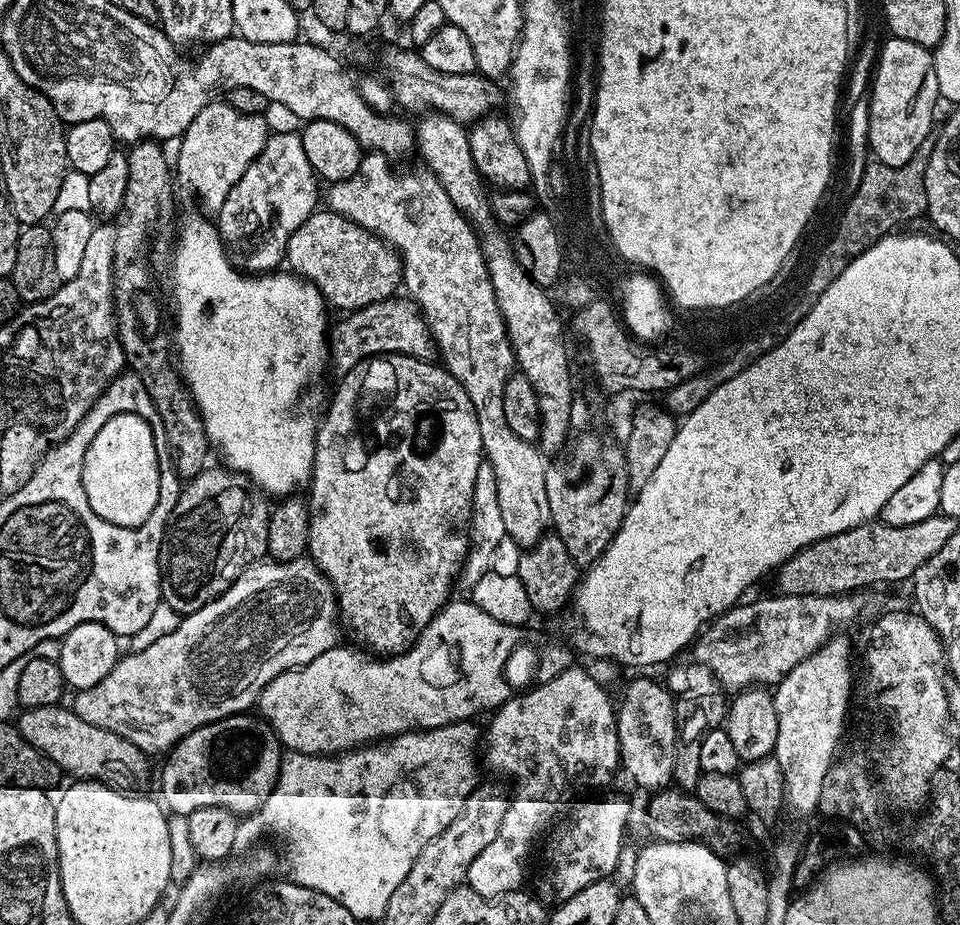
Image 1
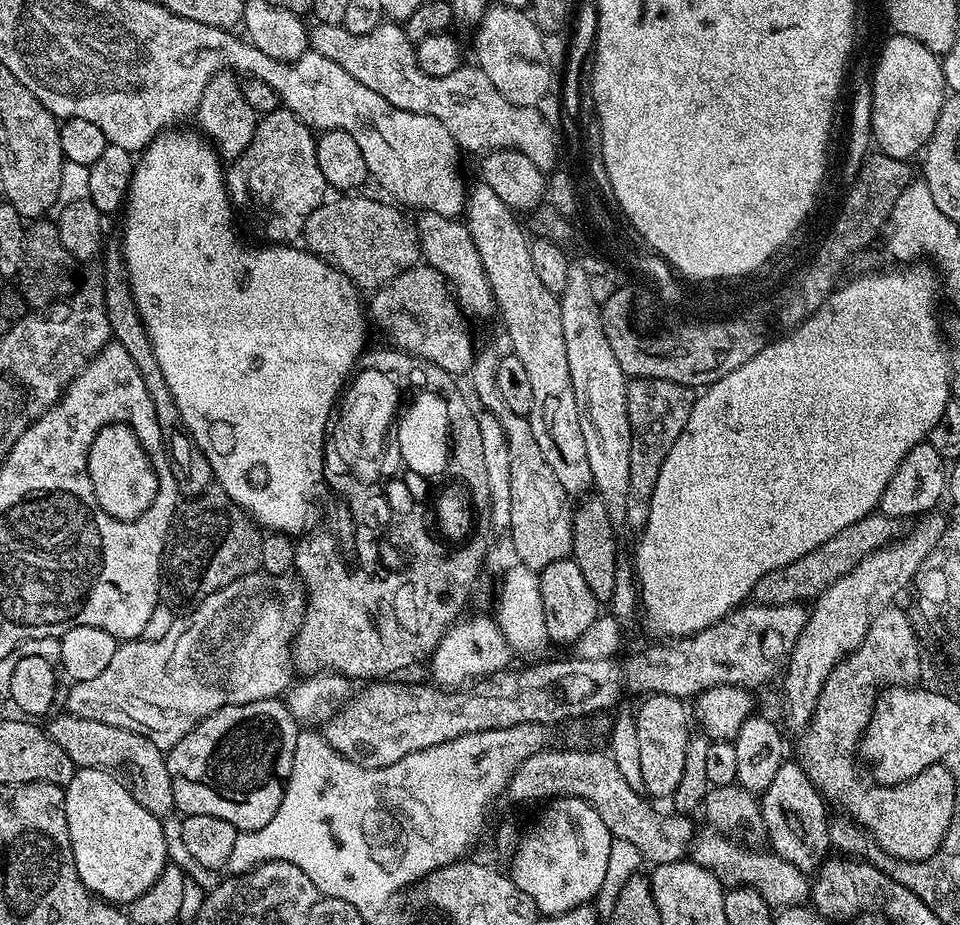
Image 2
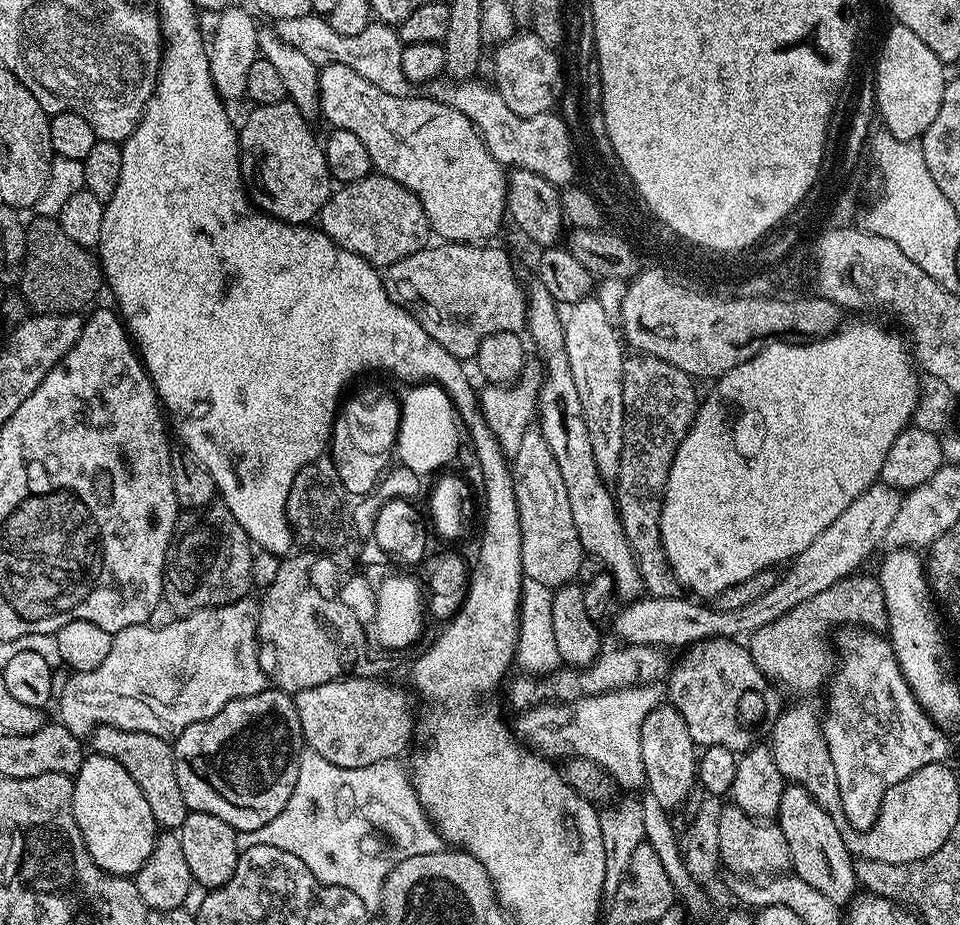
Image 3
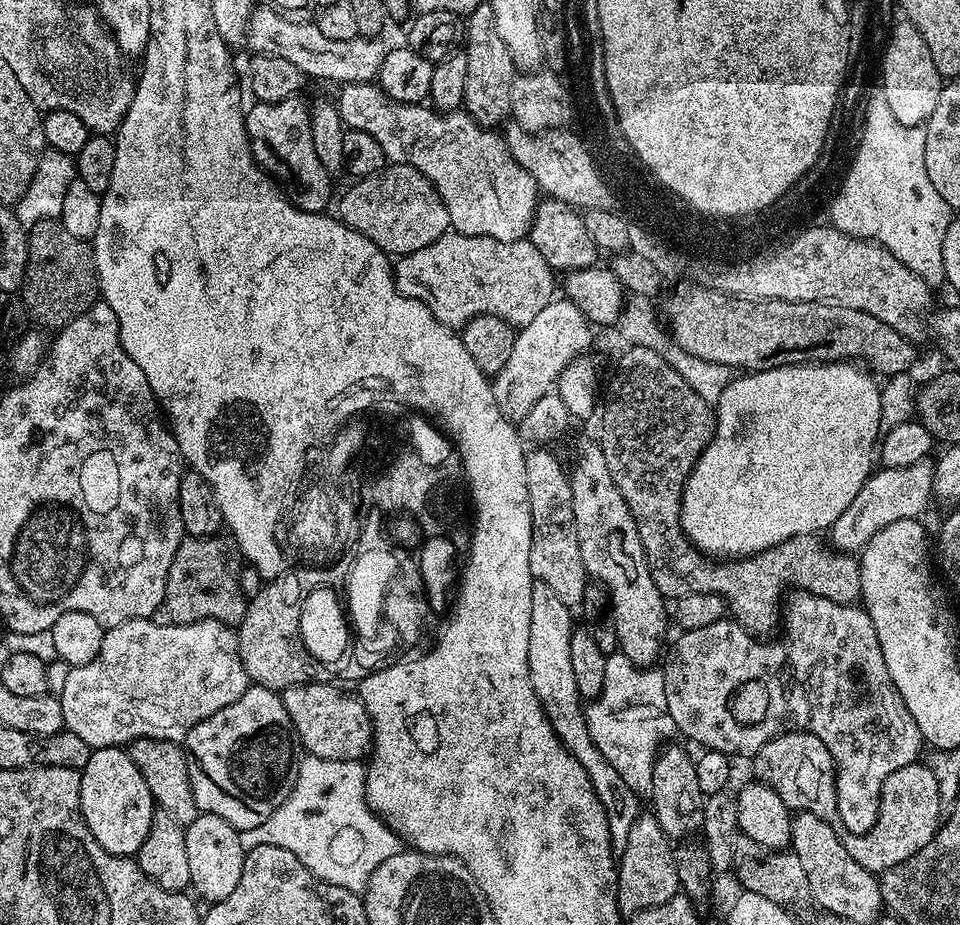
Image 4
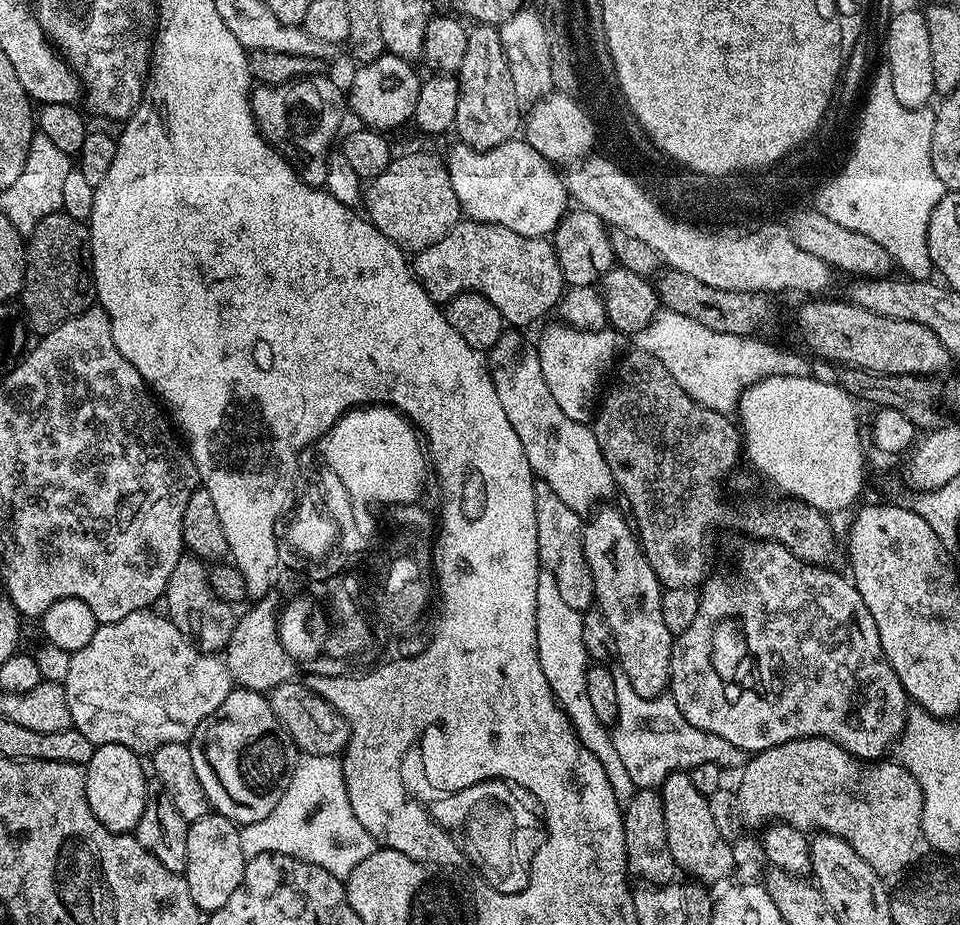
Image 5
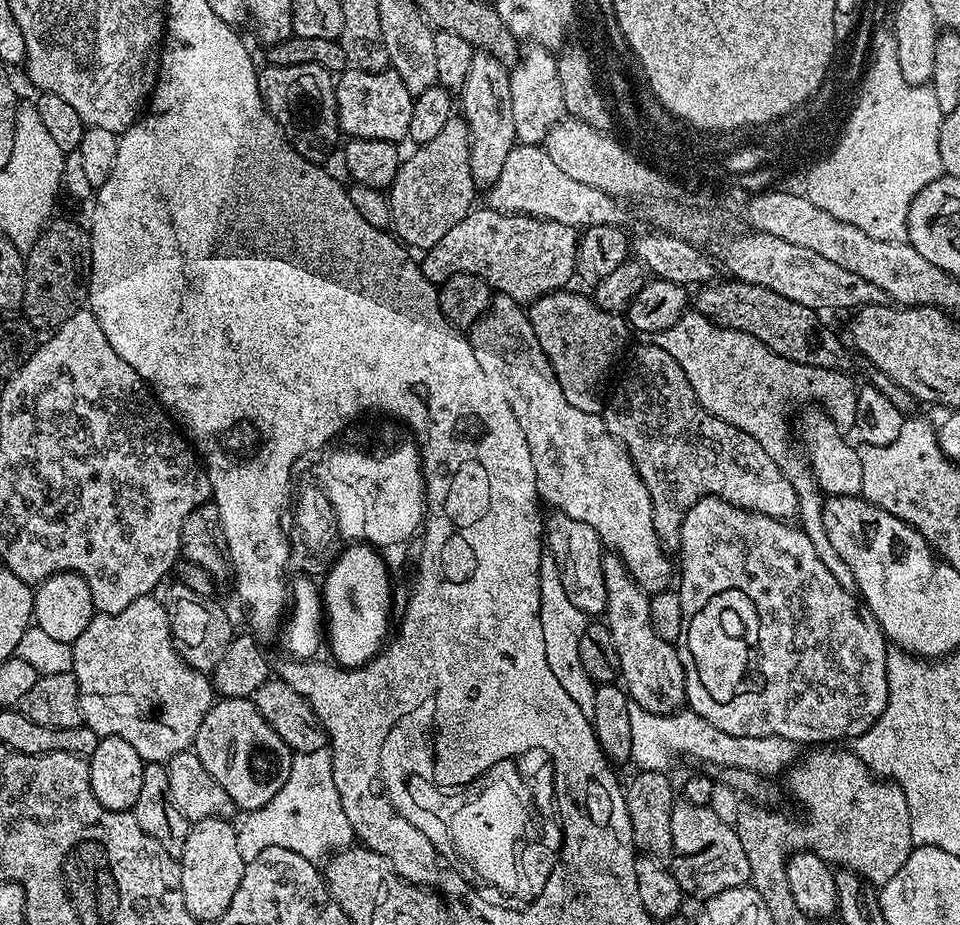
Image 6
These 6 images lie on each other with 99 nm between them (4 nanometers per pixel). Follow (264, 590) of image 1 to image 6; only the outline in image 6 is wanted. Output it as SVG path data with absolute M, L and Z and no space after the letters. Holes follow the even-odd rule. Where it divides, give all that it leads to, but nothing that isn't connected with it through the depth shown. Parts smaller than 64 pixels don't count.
M153 595L143 596L134 602L130 602L130 606L126 606L126 610L122 610L118 614L106 614L105 612L96 614L90 624L86 626L86 630L83 630L82 634L78 635L78 638L71 643L71 646L72 673L76 675L78 690L80 691L80 709L84 719L83 724L90 730L97 732L101 738L117 736L126 742L130 742L130 746L134 746L134 750L138 750L138 754L146 762L166 762L174 754L187 752L195 745L198 726L202 726L202 718L206 718L206 714L212 709L214 703L214 696L210 691L210 680L205 673L194 670L180 657L176 644L172 641L167 607L160 605Z

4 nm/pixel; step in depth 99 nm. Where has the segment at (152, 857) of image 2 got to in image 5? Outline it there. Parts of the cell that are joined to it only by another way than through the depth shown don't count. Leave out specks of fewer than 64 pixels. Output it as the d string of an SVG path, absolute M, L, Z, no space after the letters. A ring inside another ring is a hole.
M101 744L96 747L86 765L86 798L94 818L111 832L131 833L144 817L144 807L150 795L148 780L144 777L141 757L121 744Z

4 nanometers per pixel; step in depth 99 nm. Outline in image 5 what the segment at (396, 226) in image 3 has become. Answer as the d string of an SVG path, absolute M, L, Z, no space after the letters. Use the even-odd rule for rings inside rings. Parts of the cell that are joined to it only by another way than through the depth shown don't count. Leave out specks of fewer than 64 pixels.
M416 152L409 156L397 155L388 163L388 171L367 181L362 192L362 212L378 231L390 238L390 242L394 242L408 254L426 250L426 246L434 246L438 238L446 235L462 219L460 203L454 194L454 186L450 186L447 167L441 161L439 164L438 161L431 160L428 156L419 156Z

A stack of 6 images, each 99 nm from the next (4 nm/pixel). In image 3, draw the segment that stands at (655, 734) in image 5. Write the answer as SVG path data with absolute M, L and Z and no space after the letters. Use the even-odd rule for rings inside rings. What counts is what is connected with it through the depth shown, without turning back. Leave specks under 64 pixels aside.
M643 687L616 688L612 692L603 692L600 696L584 696L575 704L557 704L545 702L535 708L525 708L514 720L514 731L521 741L533 753L545 758L557 758L556 756L571 757L575 754L579 759L589 760L598 766L602 766L617 785L624 788L645 787L644 767L642 766L642 754L640 753L640 727L646 718L646 714L657 707L658 700L651 696L651 691Z

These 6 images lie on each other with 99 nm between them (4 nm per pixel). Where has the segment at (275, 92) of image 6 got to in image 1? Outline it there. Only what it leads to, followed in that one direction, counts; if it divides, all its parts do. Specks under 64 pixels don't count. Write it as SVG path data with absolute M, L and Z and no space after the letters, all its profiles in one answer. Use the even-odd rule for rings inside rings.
M273 131L266 146L262 146L262 154L258 154L258 158L246 166L246 174L234 182L234 190L226 194L226 202L222 202L220 211L214 216L214 223L220 229L220 239L237 268L248 274L263 274L281 267L294 230L298 230L298 226L302 226L302 222L306 222L306 218L317 211L316 184L318 185L318 177L306 158L306 150L302 150L299 131Z

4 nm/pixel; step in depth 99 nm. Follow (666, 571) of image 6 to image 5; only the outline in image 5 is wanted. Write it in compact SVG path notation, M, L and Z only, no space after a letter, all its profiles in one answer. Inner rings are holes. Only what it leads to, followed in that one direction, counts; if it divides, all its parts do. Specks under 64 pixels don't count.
M505 330L502 338L498 338L496 345L490 349L490 371L494 386L498 390L498 398L502 401L502 410L506 410L506 418L510 418L514 434L518 434L518 442L522 442L522 450L526 450L526 458L533 473L542 478L543 483L550 485L558 494L558 498L566 502L566 506L581 514L591 513L597 503L596 488L613 487L610 466L598 446L595 431L588 424L579 424L574 422L574 418L566 418L566 414L562 414L562 406L554 402L550 386L546 386L546 378L542 374L537 353L532 353L520 336L523 335L519 331Z

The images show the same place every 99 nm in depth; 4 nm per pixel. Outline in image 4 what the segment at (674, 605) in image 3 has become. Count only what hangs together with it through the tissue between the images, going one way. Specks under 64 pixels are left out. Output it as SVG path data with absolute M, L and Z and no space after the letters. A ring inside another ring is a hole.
M931 459L914 462L914 466L901 468L885 468L873 471L868 481L858 490L854 502L838 514L838 518L830 529L831 547L849 554L856 554L863 550L882 526L890 526L890 522L898 520L914 520L921 514L920 511L928 504L928 499L933 499L934 478L936 469Z

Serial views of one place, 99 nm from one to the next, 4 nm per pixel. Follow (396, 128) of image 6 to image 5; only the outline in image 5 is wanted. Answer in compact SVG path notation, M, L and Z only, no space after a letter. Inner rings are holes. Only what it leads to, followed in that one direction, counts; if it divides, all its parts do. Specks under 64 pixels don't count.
M385 54L374 62L357 67L356 77L352 80L352 96L350 92L350 108L361 116L365 125L377 130L396 128L405 121L411 121L414 106L418 106L418 90L422 76L415 72L413 61L404 56Z

